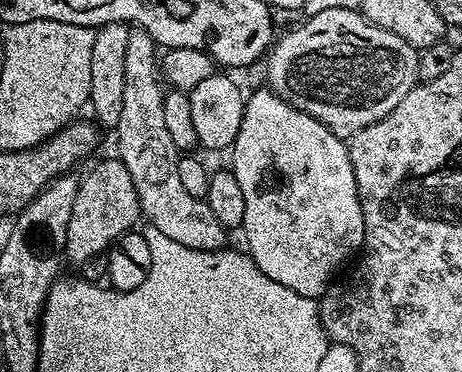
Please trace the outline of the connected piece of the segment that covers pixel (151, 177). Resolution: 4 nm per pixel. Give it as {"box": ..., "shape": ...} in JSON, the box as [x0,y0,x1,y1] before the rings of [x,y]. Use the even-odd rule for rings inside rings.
{"box":[122,129,228,251],"shape":[[[146,129],[146,133],[142,133],[142,141],[126,137],[122,145],[126,145],[126,160],[123,162],[132,175],[136,195],[142,193],[142,198],[138,200],[138,208],[143,218],[152,216],[152,221],[157,221],[159,228],[166,230],[166,235],[172,237],[178,234],[186,247],[204,251],[227,248],[228,241],[225,237],[227,234],[220,219],[212,215],[212,207],[208,207],[203,198],[191,195],[180,184],[178,170],[180,150],[176,143],[172,143],[168,133],[154,133],[154,129]]]}

